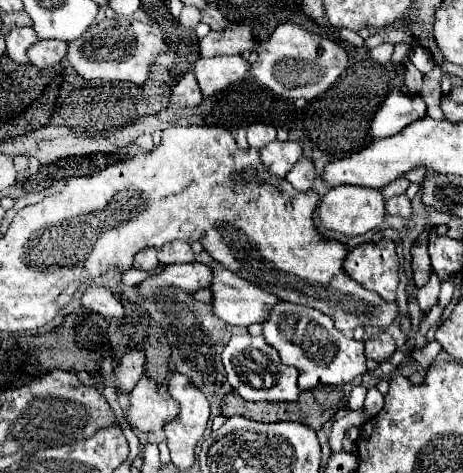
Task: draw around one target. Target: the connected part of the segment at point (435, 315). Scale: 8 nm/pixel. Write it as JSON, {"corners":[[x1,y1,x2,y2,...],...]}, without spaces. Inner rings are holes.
{"corners":[[435,306,427,316,425,316,425,322,421,324,421,334,427,334,429,332,429,328,433,328,435,324,437,324,437,320,439,320,439,316,441,316,441,308,439,306],[439,310,439,312,437,312]]}

